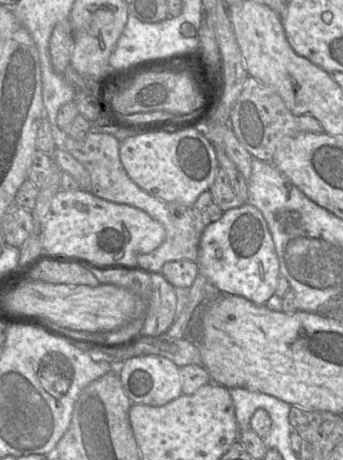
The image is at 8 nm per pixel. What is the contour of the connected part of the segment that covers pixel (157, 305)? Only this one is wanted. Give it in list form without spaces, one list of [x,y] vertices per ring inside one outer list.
[[[151,272],[150,281],[151,295],[140,331],[145,337],[165,333],[176,318],[175,287],[166,280],[161,272]]]

